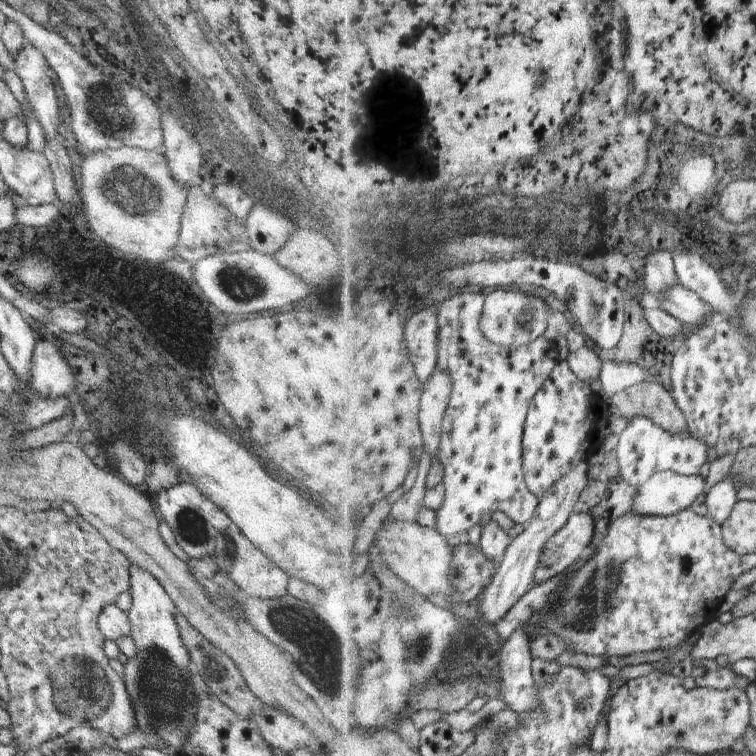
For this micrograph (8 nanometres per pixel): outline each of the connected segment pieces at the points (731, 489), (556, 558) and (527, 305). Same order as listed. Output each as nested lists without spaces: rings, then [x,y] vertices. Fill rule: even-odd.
[[[730,477],[716,483],[706,495],[708,516],[723,525],[733,515],[736,504],[739,503],[739,492]]]
[[[574,511],[567,525],[548,541],[538,565],[537,582],[549,581],[576,564],[592,544],[594,528],[596,520],[592,518],[591,513]]]
[[[530,289],[518,290],[498,290],[489,291],[485,302],[481,327],[490,342],[505,347],[514,347],[518,345],[530,345],[536,342],[540,337],[545,337],[548,330],[548,320],[552,316],[552,309],[544,300],[532,292]],[[530,310],[533,315],[532,326],[530,330],[524,330],[518,322],[518,318]]]

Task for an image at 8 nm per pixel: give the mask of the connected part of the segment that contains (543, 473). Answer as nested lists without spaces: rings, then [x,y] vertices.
[[[560,361],[531,404],[525,426],[524,472],[528,486],[542,498],[574,467],[588,460],[602,444],[610,418],[606,395],[598,394],[583,381],[568,361]]]

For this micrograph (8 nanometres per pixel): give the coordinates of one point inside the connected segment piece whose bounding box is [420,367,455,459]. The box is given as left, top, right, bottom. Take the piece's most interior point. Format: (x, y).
(436, 399)

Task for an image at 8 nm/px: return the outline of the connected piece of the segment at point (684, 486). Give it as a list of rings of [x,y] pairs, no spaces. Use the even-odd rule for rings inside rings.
[[[674,471],[654,473],[636,495],[633,512],[641,517],[671,517],[693,504],[706,492],[702,475],[683,475]]]

